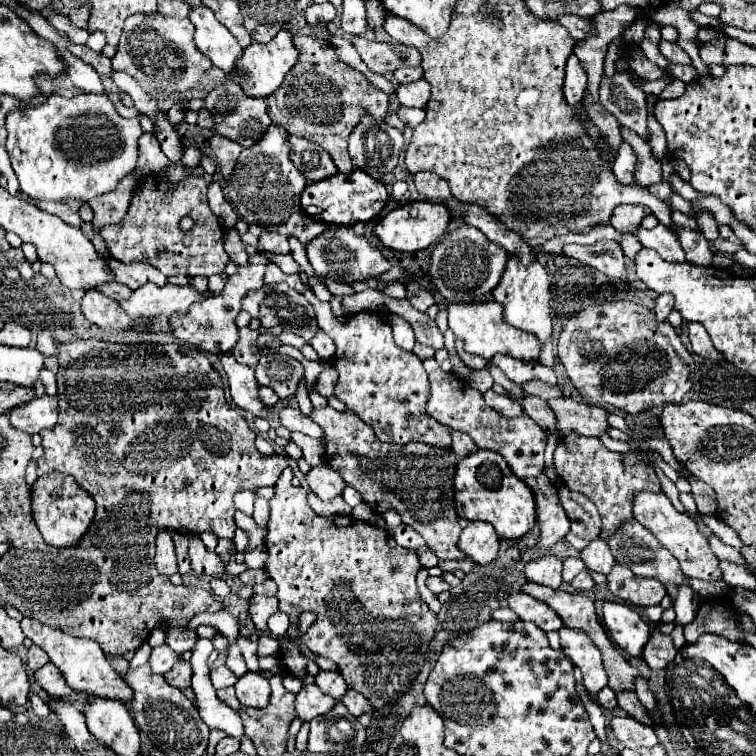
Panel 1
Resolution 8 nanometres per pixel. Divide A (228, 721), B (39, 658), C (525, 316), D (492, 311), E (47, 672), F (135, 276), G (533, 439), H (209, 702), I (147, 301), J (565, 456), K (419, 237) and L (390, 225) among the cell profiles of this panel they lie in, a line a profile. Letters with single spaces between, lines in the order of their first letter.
A H
B
C
D
E
F
G
I
J
K L

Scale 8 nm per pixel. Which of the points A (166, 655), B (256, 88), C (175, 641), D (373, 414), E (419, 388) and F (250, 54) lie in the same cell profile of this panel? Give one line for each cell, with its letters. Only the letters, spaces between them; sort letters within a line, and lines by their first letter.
A
B F
C
D E

